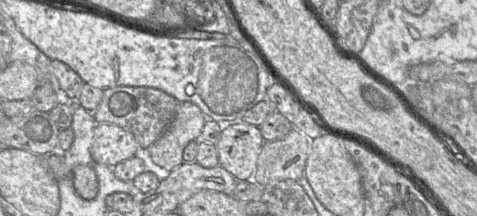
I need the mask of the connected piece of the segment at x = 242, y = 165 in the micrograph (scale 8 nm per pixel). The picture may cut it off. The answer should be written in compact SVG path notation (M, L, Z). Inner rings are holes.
M240 123L221 132L216 144L219 165L237 181L253 180L265 140L258 126Z

